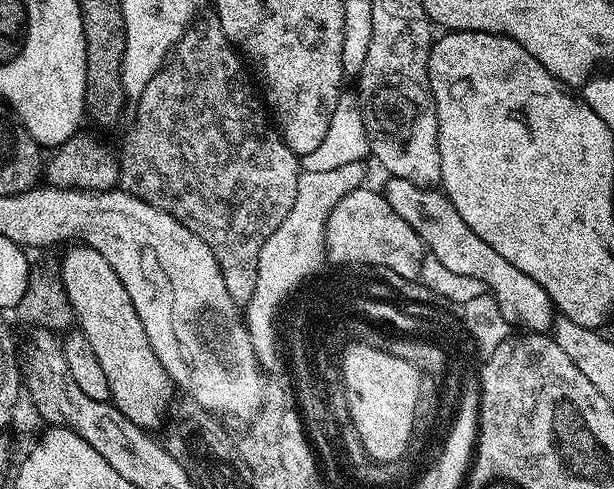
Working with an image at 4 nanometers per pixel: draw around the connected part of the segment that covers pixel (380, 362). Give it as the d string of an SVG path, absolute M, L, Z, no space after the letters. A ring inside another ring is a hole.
M354 344L340 354L340 374L344 378L344 386L350 389L350 410L352 421L358 422L360 437L366 438L369 454L378 454L378 458L389 460L406 446L406 434L410 434L410 414L414 414L414 394L418 394L418 374L406 366L406 362L398 362L398 358L388 352L378 350L374 346Z

